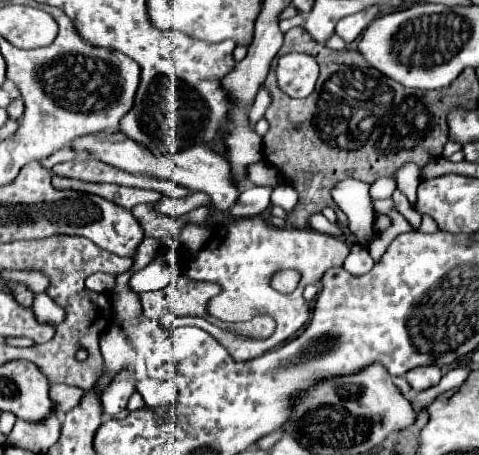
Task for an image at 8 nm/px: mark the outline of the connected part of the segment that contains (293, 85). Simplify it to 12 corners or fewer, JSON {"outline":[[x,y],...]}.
{"outline":[[304,53],[278,61],[278,87],[308,97],[318,81],[318,63]]}

